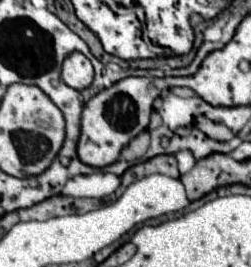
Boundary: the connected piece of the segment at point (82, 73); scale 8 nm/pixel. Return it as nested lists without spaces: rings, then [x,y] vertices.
[[[70,52],[64,58],[64,64],[62,64],[62,80],[68,86],[72,86],[76,90],[86,88],[88,84],[92,84],[92,76],[94,76],[92,64],[90,64],[90,60],[82,52]]]

